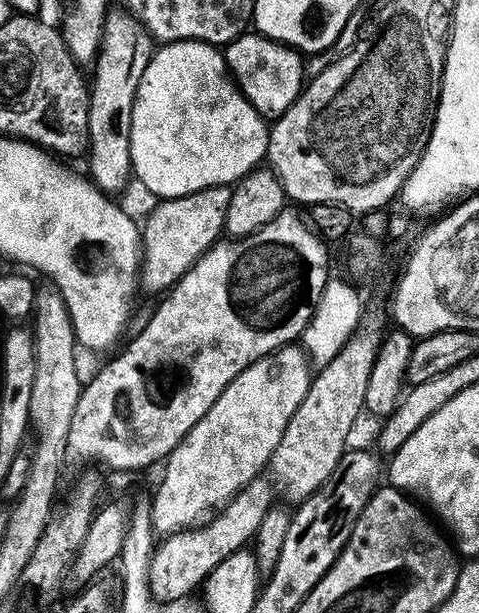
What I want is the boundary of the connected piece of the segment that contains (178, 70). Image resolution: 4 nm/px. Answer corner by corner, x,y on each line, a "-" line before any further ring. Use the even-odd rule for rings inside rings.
168,42
160,45
154,51
149,60
149,68
145,68
145,76
141,76
141,84
137,88
137,96
133,104
133,128
129,132
129,144
131,145
131,169
134,177
151,194
156,194
156,199
180,198
186,194
192,194
198,190
204,190
210,186
225,186
234,184
239,179
250,174
266,159
268,123
255,111
253,104
235,85
227,61
223,59
220,47
212,46
209,42

